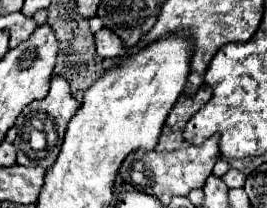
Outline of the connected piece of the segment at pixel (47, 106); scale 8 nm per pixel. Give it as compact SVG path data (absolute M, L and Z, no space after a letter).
M54 76L50 82L48 96L40 102L32 102L32 106L26 106L24 112L20 114L16 126L24 126L24 122L28 122L28 118L34 114L48 114L56 124L58 136L62 136L68 122L72 120L72 116L76 114L78 108L80 108L80 104L72 96L68 82L60 76Z

